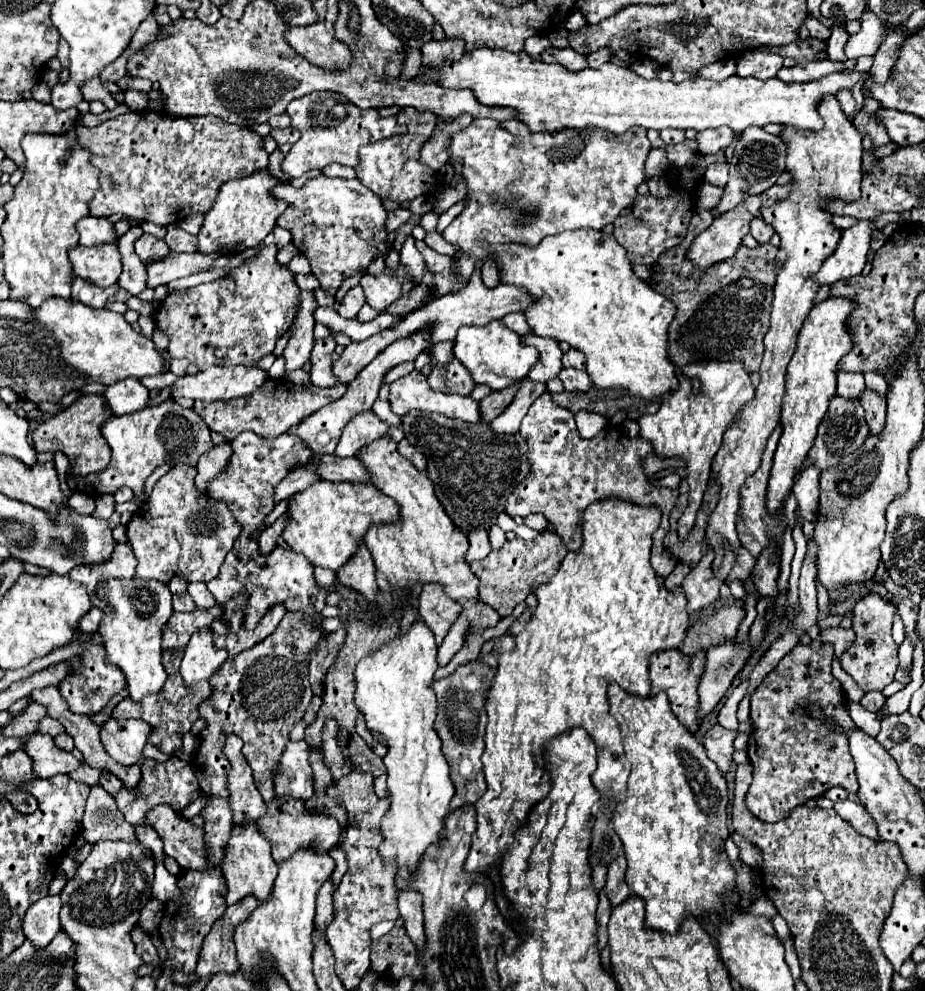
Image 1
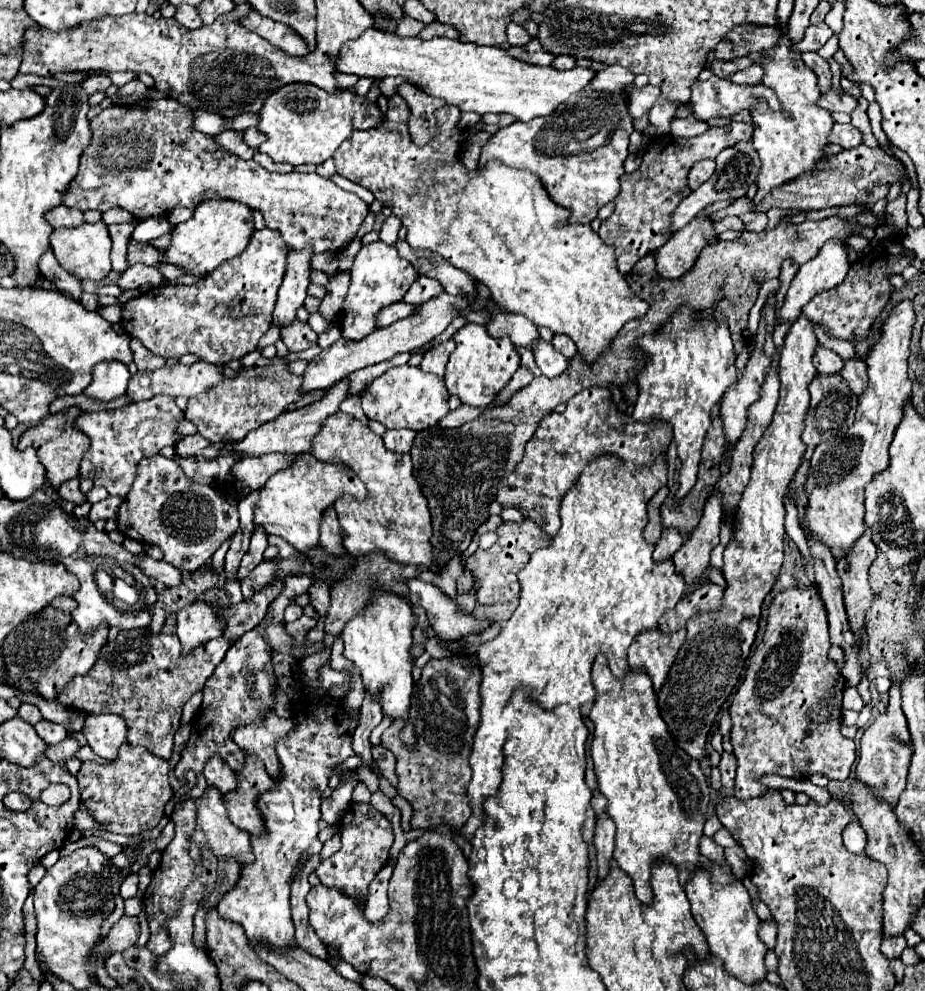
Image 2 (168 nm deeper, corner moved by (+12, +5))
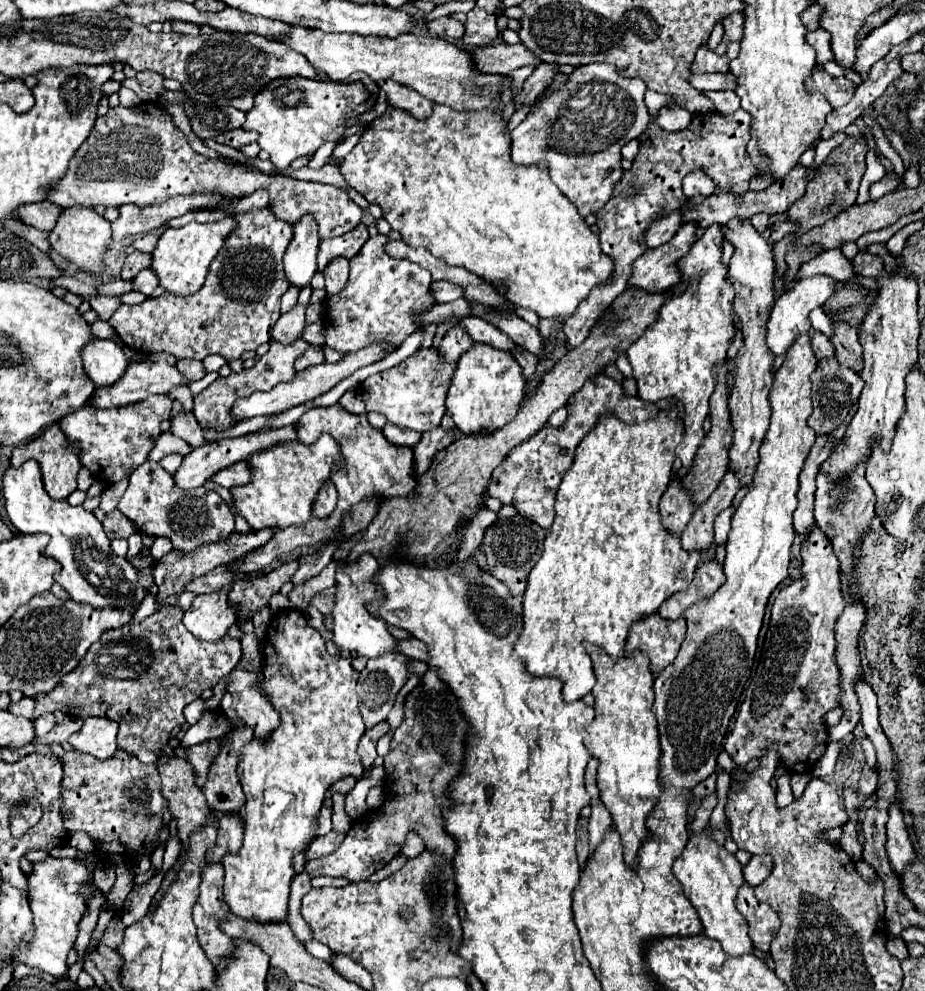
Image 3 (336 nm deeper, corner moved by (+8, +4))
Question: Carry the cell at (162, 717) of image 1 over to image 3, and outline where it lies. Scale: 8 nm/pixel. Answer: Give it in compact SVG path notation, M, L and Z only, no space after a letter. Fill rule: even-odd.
M164 604L138 624L106 630L100 640L90 646L76 670L68 672L48 694L36 694L34 720L54 710L76 718L102 716L114 720L120 728L118 748L144 764L156 762L158 752L168 744L170 732L186 722L182 714L184 706L226 678L240 658L240 640L230 636L216 642L198 640L184 628L180 608ZM116 674L120 674L120 678L128 678L128 674L140 676L121 680L116 679Z

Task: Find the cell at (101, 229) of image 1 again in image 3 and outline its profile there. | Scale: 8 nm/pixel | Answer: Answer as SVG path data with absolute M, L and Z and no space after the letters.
M44 200L44 202L32 202L28 206L20 206L20 210L16 210L16 218L20 218L24 224L32 226L32 228L40 228L50 232L60 216L62 208Z

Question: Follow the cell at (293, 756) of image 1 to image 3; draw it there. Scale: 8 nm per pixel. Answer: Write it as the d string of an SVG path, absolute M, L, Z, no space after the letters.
M232 670L230 678L232 680L228 682L220 702L222 712L234 722L234 726L238 724L252 726L254 736L262 740L280 724L278 712L266 700L254 672Z

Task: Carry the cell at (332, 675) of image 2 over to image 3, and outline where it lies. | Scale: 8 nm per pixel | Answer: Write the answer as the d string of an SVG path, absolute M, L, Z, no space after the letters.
M298 610L276 614L266 638L262 640L264 652L264 690L270 696L272 706L280 714L280 726L266 738L254 738L244 746L238 762L238 778L246 794L244 804L244 844L236 854L222 858L226 880L224 900L228 908L240 918L258 918L260 922L280 922L288 914L290 882L294 878L292 858L302 852L304 846L316 836L318 814L324 802L324 794L332 782L354 776L362 778L364 769L356 754L358 740L364 734L364 720L358 708L358 696L354 692L358 672L352 670L352 658L340 654L330 656L322 636L306 622Z

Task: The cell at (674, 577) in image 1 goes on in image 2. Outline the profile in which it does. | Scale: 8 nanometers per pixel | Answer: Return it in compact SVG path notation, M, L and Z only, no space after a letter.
M664 529L660 541L656 543L656 549L654 549L654 561L660 563L660 561L670 559L682 547L682 543L684 543L684 539L676 529Z

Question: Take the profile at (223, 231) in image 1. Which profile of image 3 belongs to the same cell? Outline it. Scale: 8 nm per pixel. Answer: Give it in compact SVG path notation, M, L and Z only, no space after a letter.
M232 216L218 220L218 222L210 222L210 224L192 222L182 228L168 228L160 236L156 250L152 250L152 264L150 264L150 270L158 276L160 286L168 294L174 294L174 296L190 296L198 292L204 284L212 258L218 254L224 238L234 228L236 228L236 222Z

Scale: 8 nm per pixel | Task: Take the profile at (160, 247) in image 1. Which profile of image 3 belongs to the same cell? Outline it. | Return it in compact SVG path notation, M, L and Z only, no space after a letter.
M132 252L128 258L126 258L126 264L122 268L122 278L124 280L132 280L140 270L148 268L152 262L150 254L142 254L142 252Z

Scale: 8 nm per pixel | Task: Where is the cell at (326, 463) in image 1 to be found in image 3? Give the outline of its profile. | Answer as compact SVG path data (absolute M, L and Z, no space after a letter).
M236 462L236 466L228 466L220 470L220 474L214 474L208 478L208 482L214 482L222 488L232 488L232 486L242 486L250 482L250 468L246 462Z

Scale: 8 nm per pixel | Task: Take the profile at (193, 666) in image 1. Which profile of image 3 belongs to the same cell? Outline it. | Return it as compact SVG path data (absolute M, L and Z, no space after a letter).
M228 590L200 594L184 612L184 626L200 640L218 640L236 622L236 612L228 606Z

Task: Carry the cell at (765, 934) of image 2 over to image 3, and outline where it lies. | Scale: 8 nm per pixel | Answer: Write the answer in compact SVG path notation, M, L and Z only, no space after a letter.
M744 882L744 886L740 886L740 890L738 890L736 908L750 926L748 936L754 942L754 946L768 954L770 942L774 940L774 936L780 928L778 914L768 904L762 904L756 900L754 888L748 882Z

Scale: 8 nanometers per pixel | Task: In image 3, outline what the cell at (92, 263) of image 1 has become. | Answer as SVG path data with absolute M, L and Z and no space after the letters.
M86 206L64 208L54 230L50 230L50 236L48 236L48 240L56 252L60 252L66 260L74 262L78 268L84 268L92 276L96 276L96 272L104 270L102 256L104 256L104 250L106 250L106 244L110 238L112 238L110 222L104 220L104 216L96 214L94 208L86 208Z

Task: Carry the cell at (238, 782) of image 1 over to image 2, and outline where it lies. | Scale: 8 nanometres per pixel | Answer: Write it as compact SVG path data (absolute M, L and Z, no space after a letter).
M212 757L206 767L204 767L204 777L208 781L210 787L220 789L222 793L230 793L238 789L238 779L236 779L236 771L224 763L220 757Z

